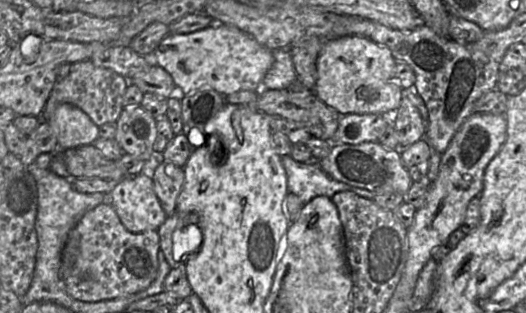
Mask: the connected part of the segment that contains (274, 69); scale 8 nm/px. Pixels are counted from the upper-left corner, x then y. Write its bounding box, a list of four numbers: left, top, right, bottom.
[262,49,297,90]

